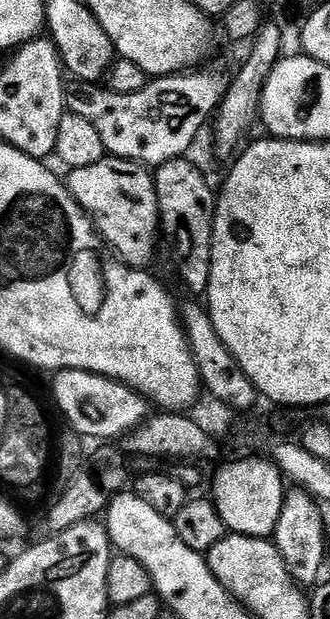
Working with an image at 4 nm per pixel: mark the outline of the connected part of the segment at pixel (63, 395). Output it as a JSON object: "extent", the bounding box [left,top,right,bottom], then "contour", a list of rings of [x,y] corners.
{"extent":[54,369,149,443],"contour":[[[61,369],[54,374],[55,401],[61,412],[67,416],[66,424],[83,439],[96,437],[99,443],[111,443],[122,439],[138,429],[149,416],[149,402],[128,385],[80,369]]]}

